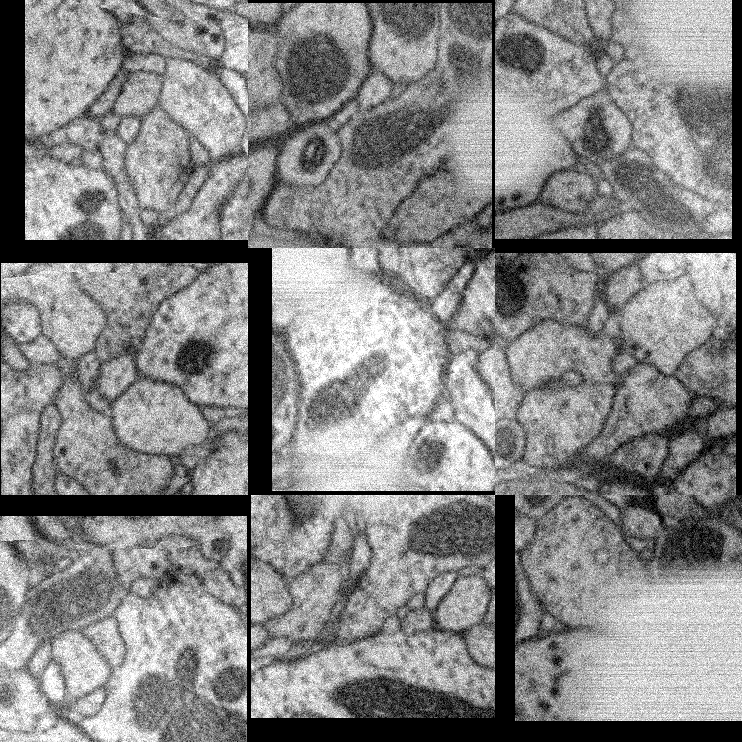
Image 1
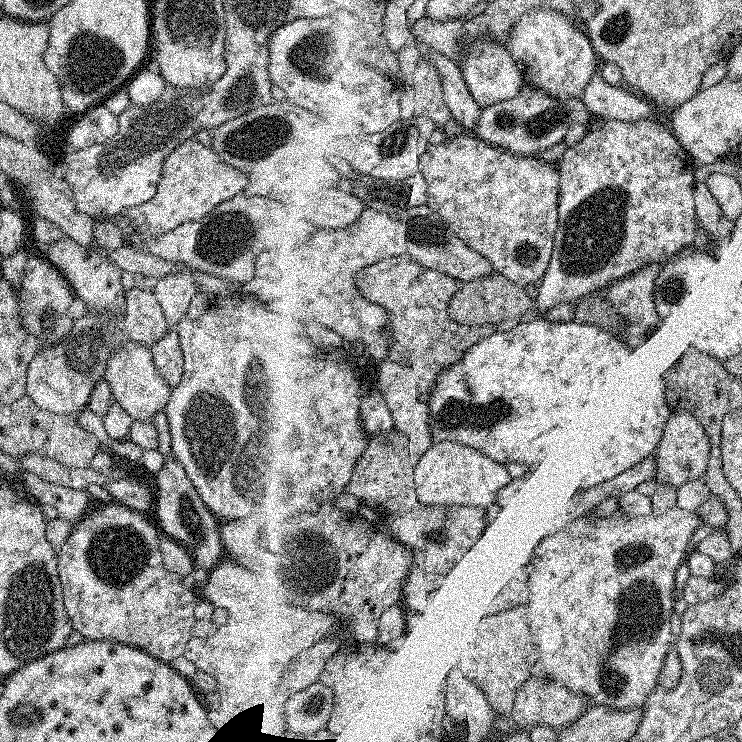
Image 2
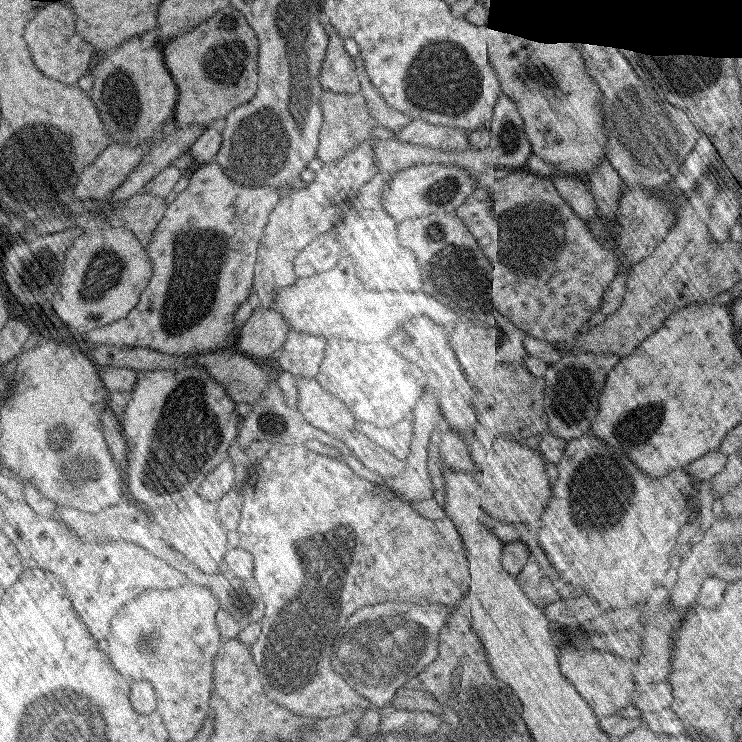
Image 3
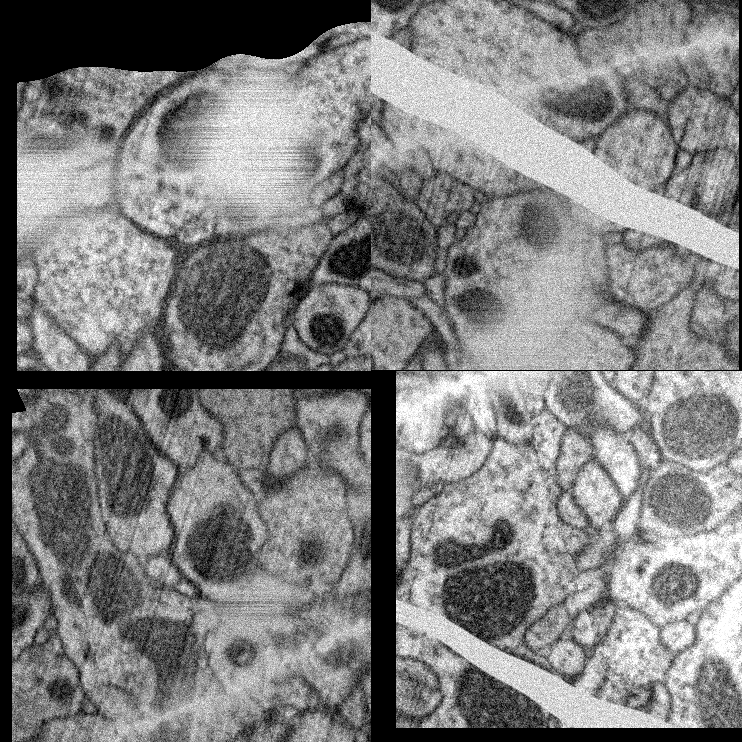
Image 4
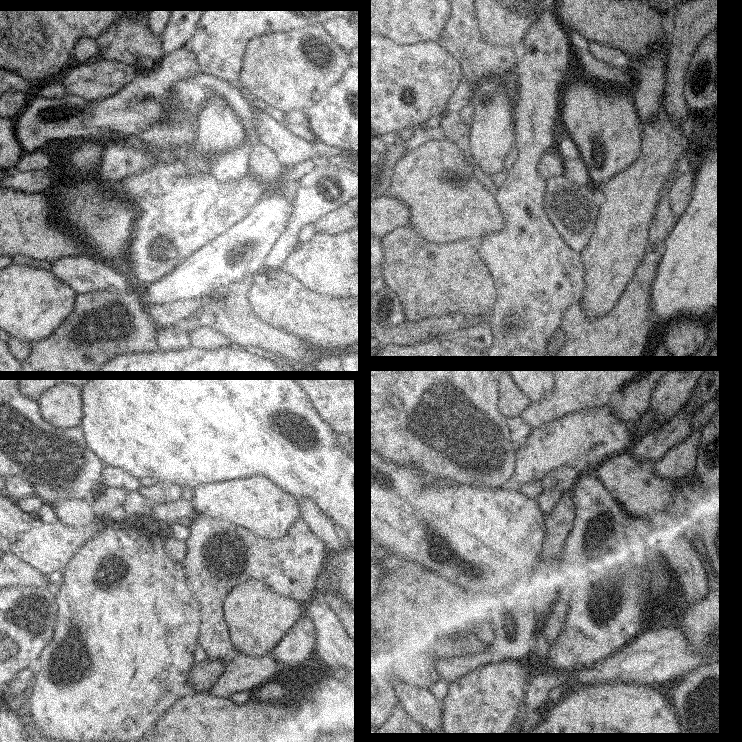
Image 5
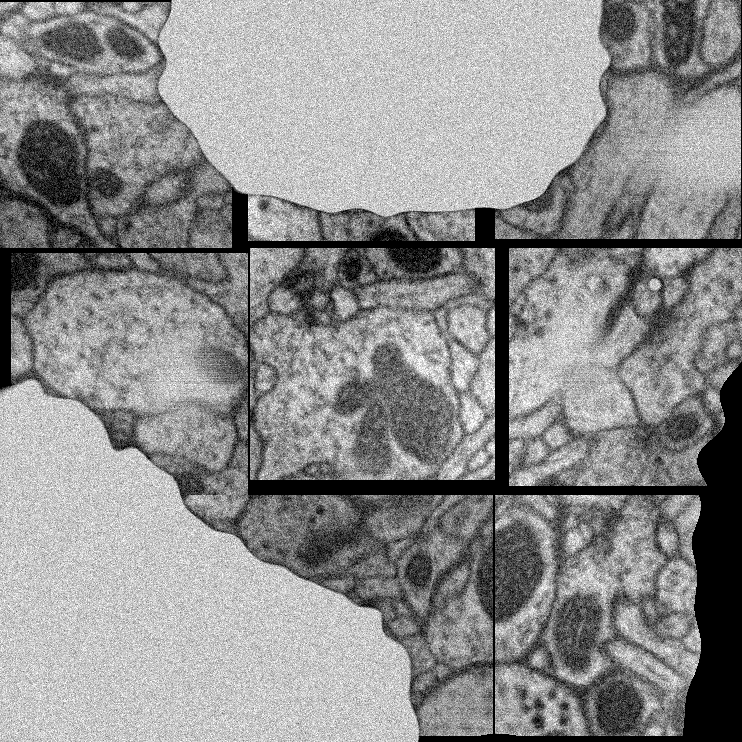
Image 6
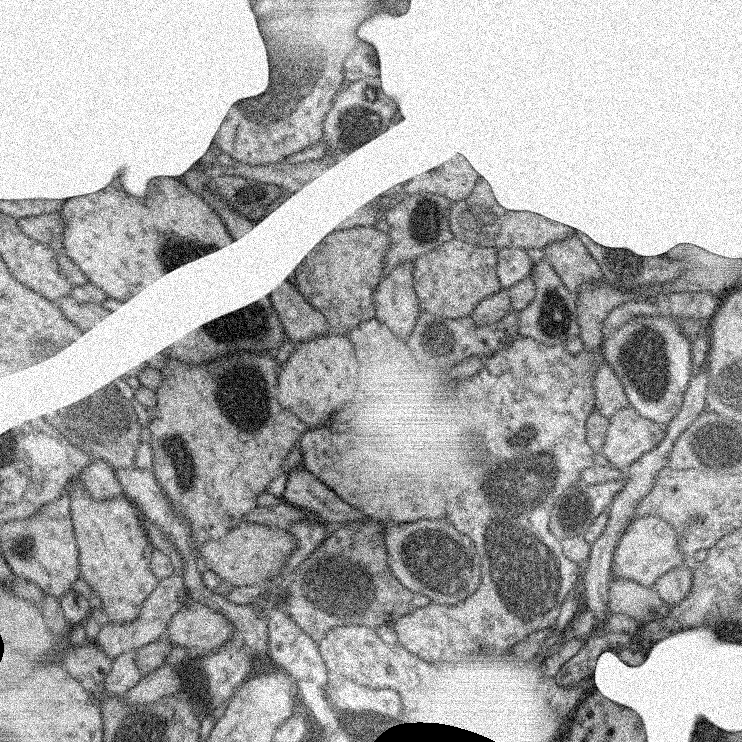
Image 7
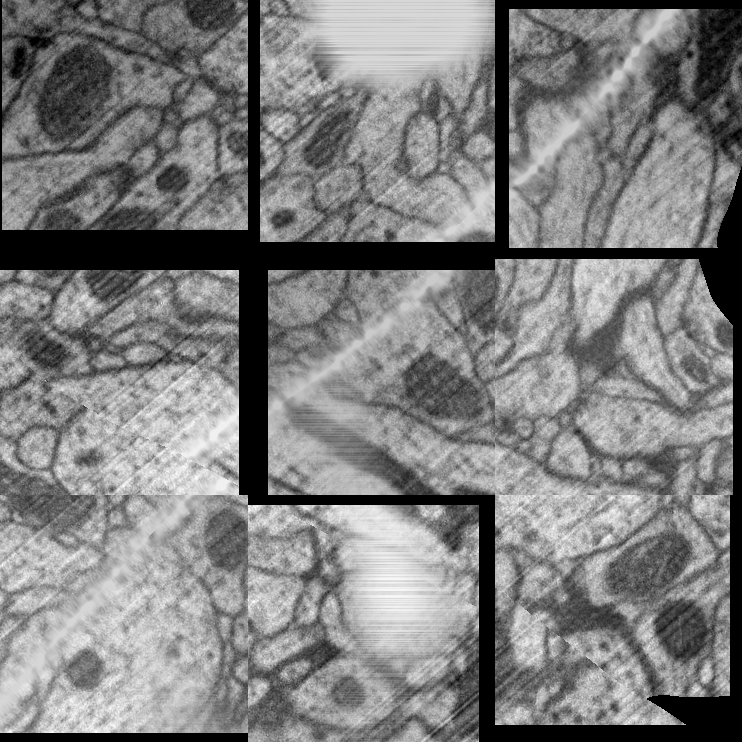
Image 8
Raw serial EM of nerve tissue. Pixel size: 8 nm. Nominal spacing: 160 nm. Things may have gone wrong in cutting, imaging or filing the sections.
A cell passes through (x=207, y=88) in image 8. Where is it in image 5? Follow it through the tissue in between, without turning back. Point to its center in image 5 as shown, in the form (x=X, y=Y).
(x=290, y=150)

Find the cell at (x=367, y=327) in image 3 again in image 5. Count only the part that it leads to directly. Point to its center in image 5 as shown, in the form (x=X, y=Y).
(x=536, y=276)

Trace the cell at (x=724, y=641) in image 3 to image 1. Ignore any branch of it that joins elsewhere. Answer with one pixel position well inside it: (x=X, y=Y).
(x=313, y=595)

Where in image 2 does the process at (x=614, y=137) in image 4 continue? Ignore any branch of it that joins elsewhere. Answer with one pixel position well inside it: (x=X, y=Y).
(x=449, y=475)

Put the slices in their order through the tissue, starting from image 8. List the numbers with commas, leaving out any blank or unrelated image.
8, 5, 6, 2, 1, 4, 7, 3

